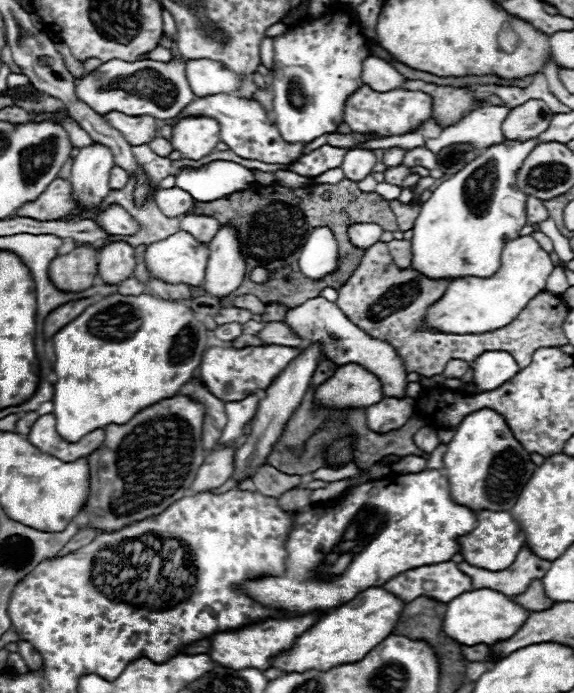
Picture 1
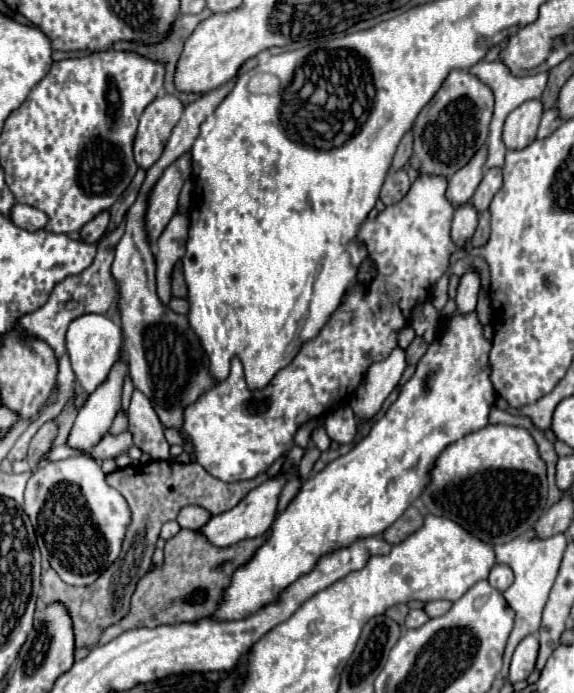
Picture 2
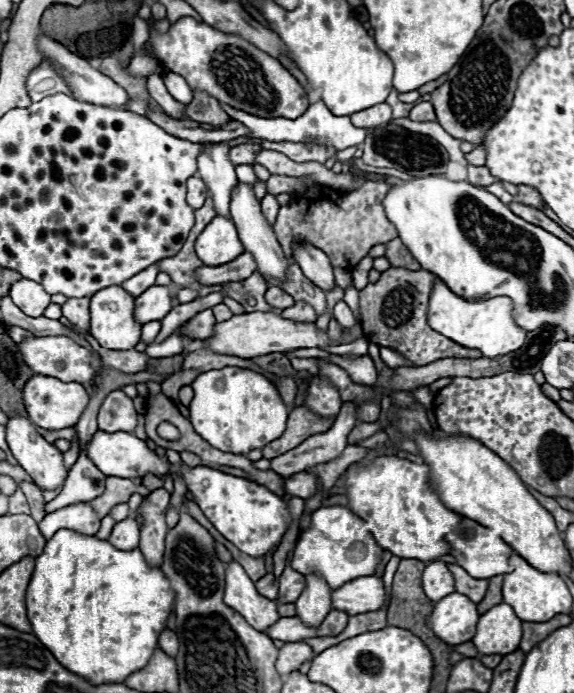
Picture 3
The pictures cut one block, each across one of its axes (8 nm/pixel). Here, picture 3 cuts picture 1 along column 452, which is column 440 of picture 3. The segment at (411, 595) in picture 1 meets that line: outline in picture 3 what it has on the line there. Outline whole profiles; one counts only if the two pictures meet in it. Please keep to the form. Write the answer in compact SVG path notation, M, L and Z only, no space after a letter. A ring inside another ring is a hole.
M444 562L428 564L422 574L422 588L430 600L440 600L454 592L454 578Z

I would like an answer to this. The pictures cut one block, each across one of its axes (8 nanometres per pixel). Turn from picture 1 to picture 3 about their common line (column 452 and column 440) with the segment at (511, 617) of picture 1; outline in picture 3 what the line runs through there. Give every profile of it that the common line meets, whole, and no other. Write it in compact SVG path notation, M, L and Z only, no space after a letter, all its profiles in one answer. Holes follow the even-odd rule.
M452 592L434 602L426 624L442 642L456 646L472 640L472 636L476 634L478 618L480 614L476 610L476 604L470 602L466 596Z

